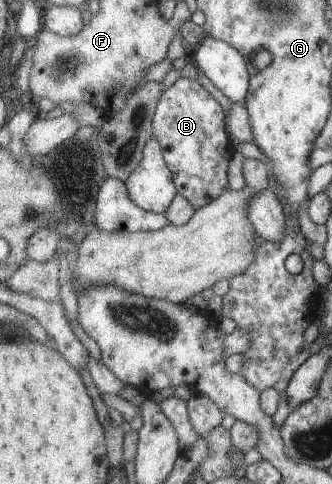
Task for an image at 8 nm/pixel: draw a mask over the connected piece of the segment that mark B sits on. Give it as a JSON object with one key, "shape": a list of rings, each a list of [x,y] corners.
{"shape":[[[178,78],[160,94],[152,118],[151,136],[156,136],[166,167],[179,196],[200,209],[228,189],[227,165],[232,145],[221,106],[196,79]]]}

